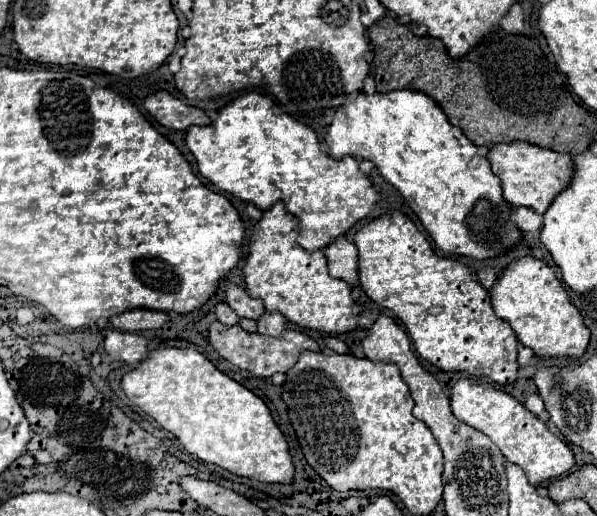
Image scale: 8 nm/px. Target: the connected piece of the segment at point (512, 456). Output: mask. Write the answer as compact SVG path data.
M458 380L450 390L452 412L464 424L488 434L488 438L502 450L504 458L516 466L520 466L532 486L546 486L544 482L552 482L564 476L576 462L574 452L564 444L550 428L538 420L532 412L528 412L516 398L510 394L492 388L490 384L470 384L470 380Z

